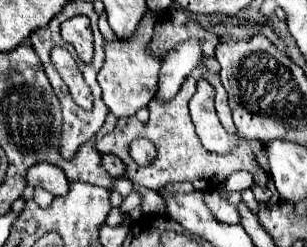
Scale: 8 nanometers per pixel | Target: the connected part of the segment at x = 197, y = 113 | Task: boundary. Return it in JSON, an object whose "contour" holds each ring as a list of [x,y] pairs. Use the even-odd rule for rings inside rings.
{"contour":[[[199,79],[197,81],[197,93],[193,95],[189,107],[191,107],[193,123],[197,127],[197,135],[201,131],[201,137],[209,137],[215,133],[229,133],[219,123],[217,111],[213,107],[213,99],[215,99],[215,89],[205,79]]]}

